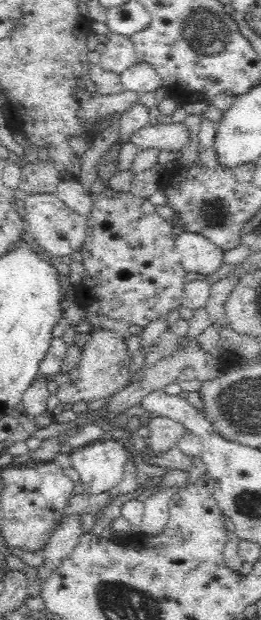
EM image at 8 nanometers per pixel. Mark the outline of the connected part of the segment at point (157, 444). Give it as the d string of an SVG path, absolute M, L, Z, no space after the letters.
M156 417L147 421L149 437L146 439L147 446L154 454L167 452L177 446L179 438L186 434L186 429L179 422L165 417Z

